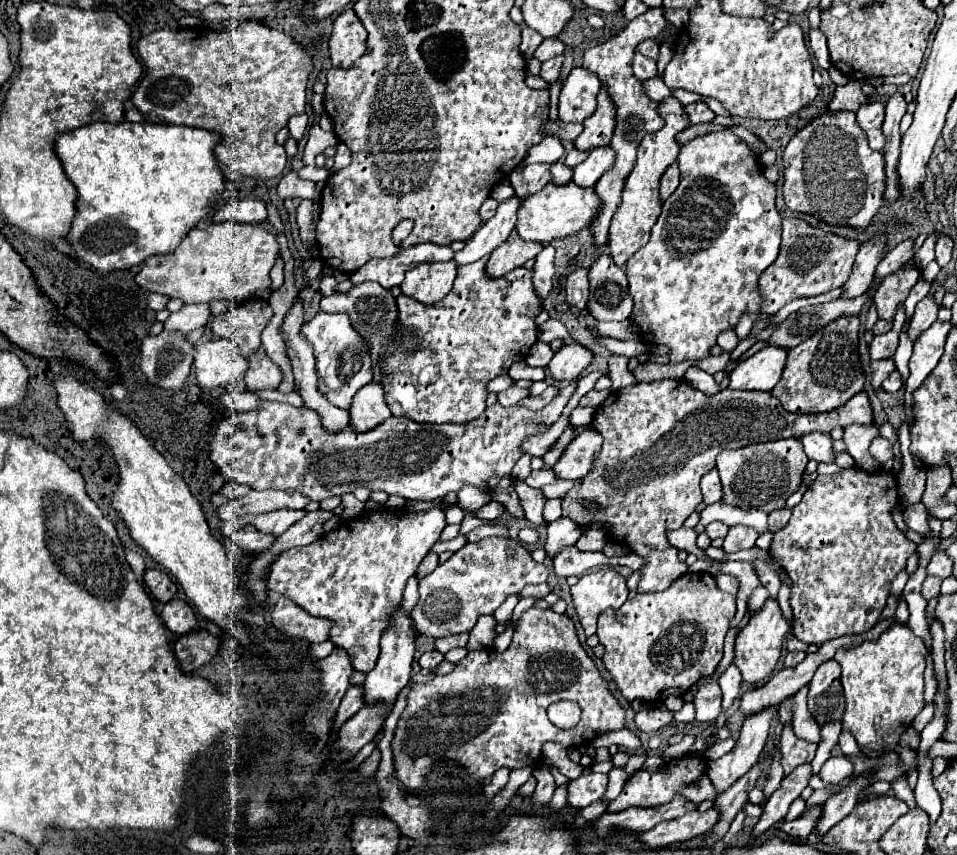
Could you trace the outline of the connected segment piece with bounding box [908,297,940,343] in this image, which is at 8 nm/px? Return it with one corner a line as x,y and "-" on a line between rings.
924,297
924,299
916,305
914,317
912,317
910,327
908,327
908,337
912,339
912,343
936,321
938,309
940,309
940,307
934,303
932,297

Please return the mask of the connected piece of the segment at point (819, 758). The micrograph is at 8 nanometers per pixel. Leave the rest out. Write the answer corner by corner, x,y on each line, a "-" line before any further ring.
828,721
824,723
824,727
820,727
820,735
822,735
822,743
818,743
818,751
816,751
816,757
812,759
812,771
818,773
820,767
824,765
824,761
830,757
830,751
834,749
834,745
838,743
838,737
840,737
840,721

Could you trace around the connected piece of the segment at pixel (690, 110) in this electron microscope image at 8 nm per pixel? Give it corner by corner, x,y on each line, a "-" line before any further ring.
702,101
686,105
686,113
690,115
692,123
710,123
714,119
714,111
706,103
702,103

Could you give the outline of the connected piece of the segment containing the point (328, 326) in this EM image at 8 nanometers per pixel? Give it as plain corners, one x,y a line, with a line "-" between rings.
318,313
312,321
304,323
302,335
312,343
318,371
318,387
326,391
330,403
348,409
356,391
360,391
366,383
370,383
370,355
362,337
352,329
350,319
342,313

